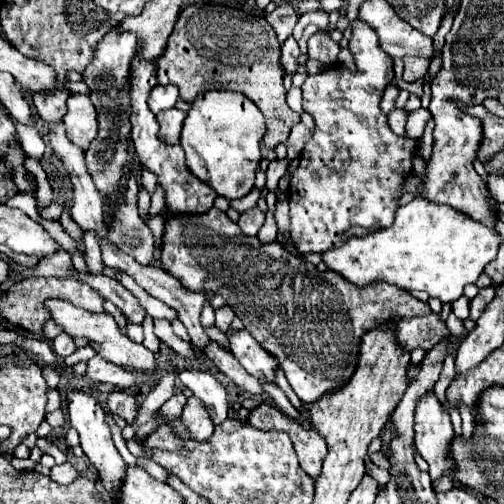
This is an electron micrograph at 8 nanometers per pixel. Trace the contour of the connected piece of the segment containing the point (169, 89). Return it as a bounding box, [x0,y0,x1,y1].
[148,85,178,113]

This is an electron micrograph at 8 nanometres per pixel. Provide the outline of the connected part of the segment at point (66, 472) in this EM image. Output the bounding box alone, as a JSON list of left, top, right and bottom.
[50,461,76,483]

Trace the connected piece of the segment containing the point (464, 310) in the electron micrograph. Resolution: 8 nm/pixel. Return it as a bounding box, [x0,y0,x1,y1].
[452,295,470,319]

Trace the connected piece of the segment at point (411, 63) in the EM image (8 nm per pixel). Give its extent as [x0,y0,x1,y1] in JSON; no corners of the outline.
[404,57,430,83]

